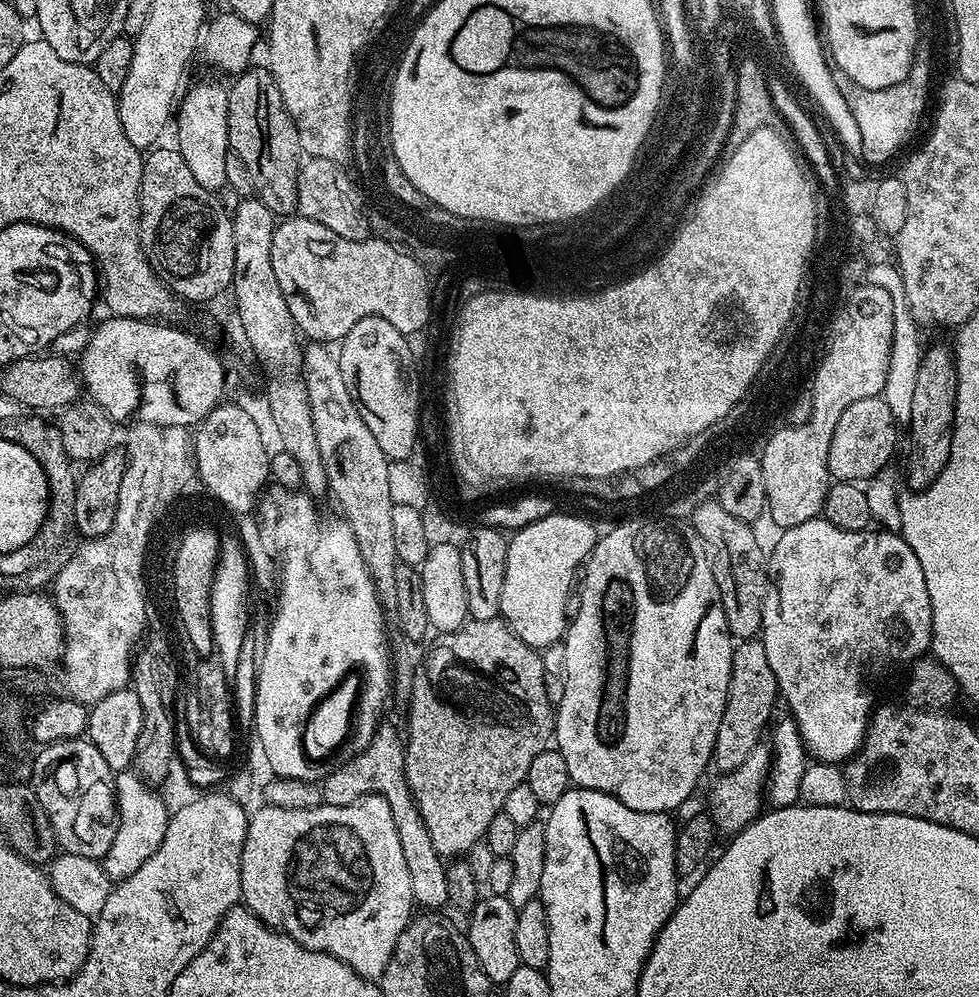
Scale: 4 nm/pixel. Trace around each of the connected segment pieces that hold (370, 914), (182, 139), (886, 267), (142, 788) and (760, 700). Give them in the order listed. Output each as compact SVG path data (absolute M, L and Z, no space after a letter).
M363 796L346 806L326 803L312 809L260 806L255 811L248 818L240 859L243 907L250 909L263 924L294 938L303 948L330 954L346 962L365 980L379 981L402 930L406 930L414 915L410 870L406 870L390 802L384 796Z
M200 80L192 89L183 93L174 116L174 132L176 128L175 147L180 149L182 158L186 158L186 166L190 166L190 174L207 192L219 193L219 188L226 185L226 154L228 146L228 88L216 80Z
M890 262L874 265L867 270L864 280L867 284L886 290L890 294L891 301L894 302L894 338L891 340L890 369L887 370L886 386L882 395L897 421L906 424L910 418L911 402L914 399L915 383L918 382L918 370L923 356L924 342L920 334L922 330L909 312L899 267Z
M135 770L117 772L114 776L116 789L116 833L114 842L110 842L110 850L104 855L104 872L109 881L119 882L130 878L138 866L146 862L162 846L162 838L166 834L169 811L164 805L161 793L147 780L143 780Z
M763 639L741 640L732 649L730 666L730 686L726 698L726 710L718 726L718 734L712 751L712 764L717 773L733 772L746 760L746 754L761 743L764 727L778 704L778 689L774 670L770 670L770 661L766 659L766 646Z

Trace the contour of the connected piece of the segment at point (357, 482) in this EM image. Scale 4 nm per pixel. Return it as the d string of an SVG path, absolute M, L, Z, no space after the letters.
M307 341L301 349L301 371L314 418L315 438L327 466L329 491L338 500L344 519L354 531L354 538L358 538L358 548L376 583L380 603L392 610L396 606L394 570L398 561L391 525L394 502L390 494L390 461L354 405L343 381L339 359L327 348L321 341Z

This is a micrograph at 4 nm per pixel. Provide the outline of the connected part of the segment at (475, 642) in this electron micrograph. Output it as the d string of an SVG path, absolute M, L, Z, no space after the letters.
M497 618L487 620L486 622L469 619L468 623L463 624L458 630L445 632L437 635L435 638L437 640L433 642L432 649L429 650L428 656L426 652L426 655L423 657L422 667L417 671L416 681L412 687L412 699L410 701L410 707L412 707L412 709L408 712L408 736L406 732L406 743L404 746L404 769L406 770L406 782L410 786L410 794L418 806L418 814L422 818L422 822L426 822L426 830L430 830L430 842L434 842L434 850L441 858L460 858L467 854L477 843L483 841L484 835L486 834L486 826L490 826L490 821L494 819L494 814L503 812L503 803L506 801L510 790L513 790L514 786L518 786L520 783L527 781L530 762L534 762L534 758L538 758L538 754L542 754L549 748L550 741L553 739L556 730L556 708L546 694L546 683L543 682L543 658L541 653L537 651L537 649L530 647L526 642L522 642L522 638L518 638L518 634L514 634L514 630L511 626L505 624L503 619Z

